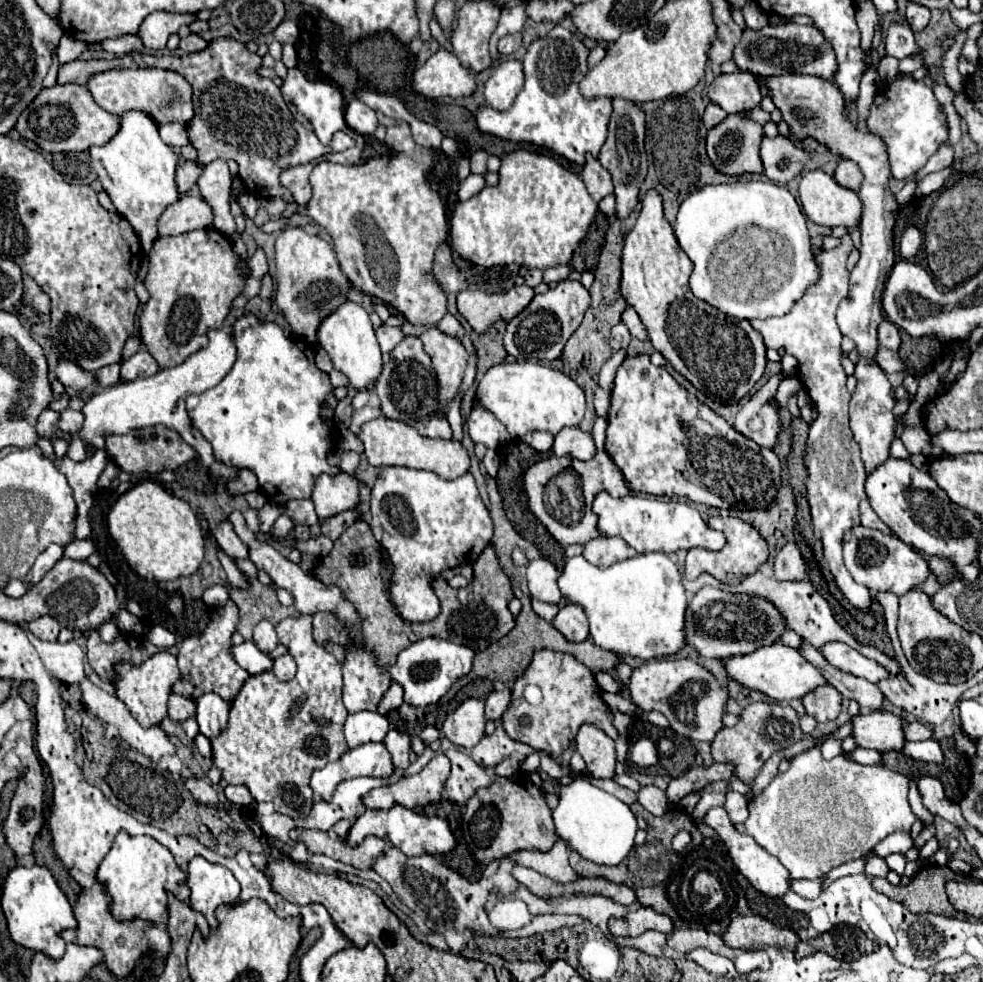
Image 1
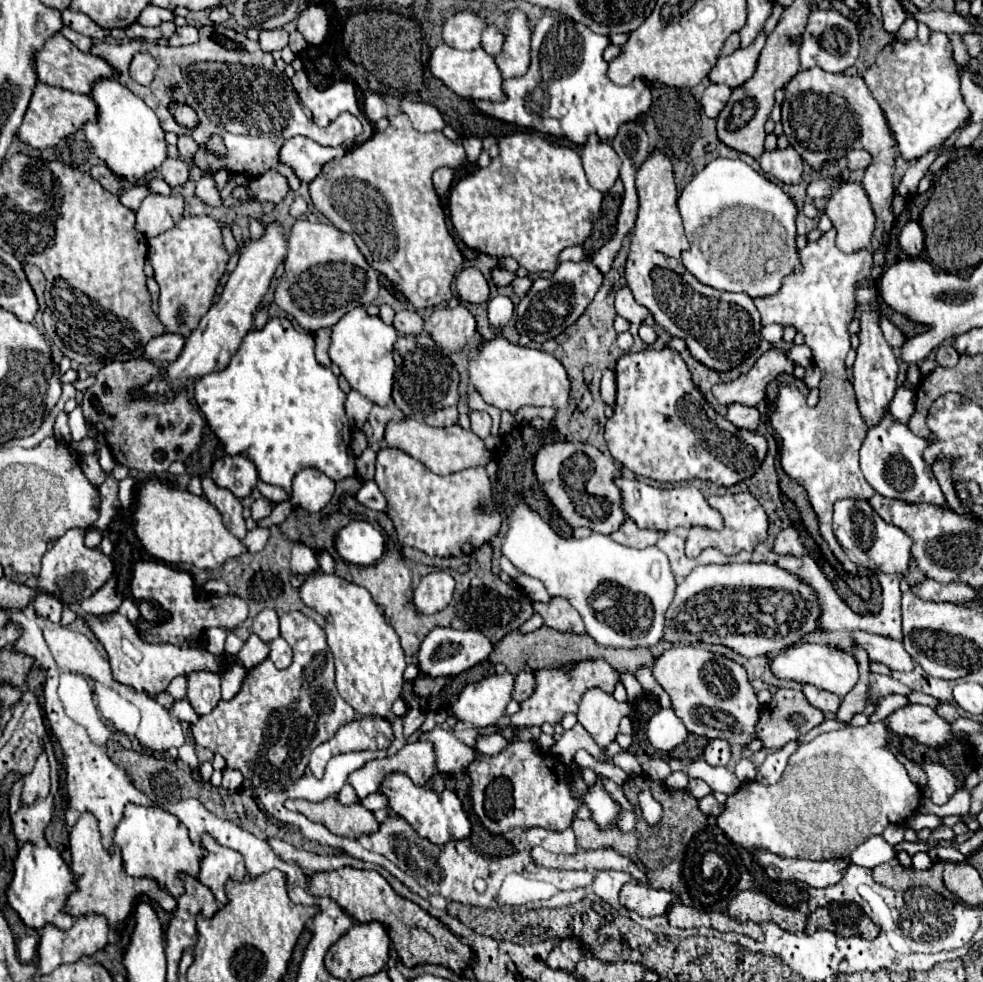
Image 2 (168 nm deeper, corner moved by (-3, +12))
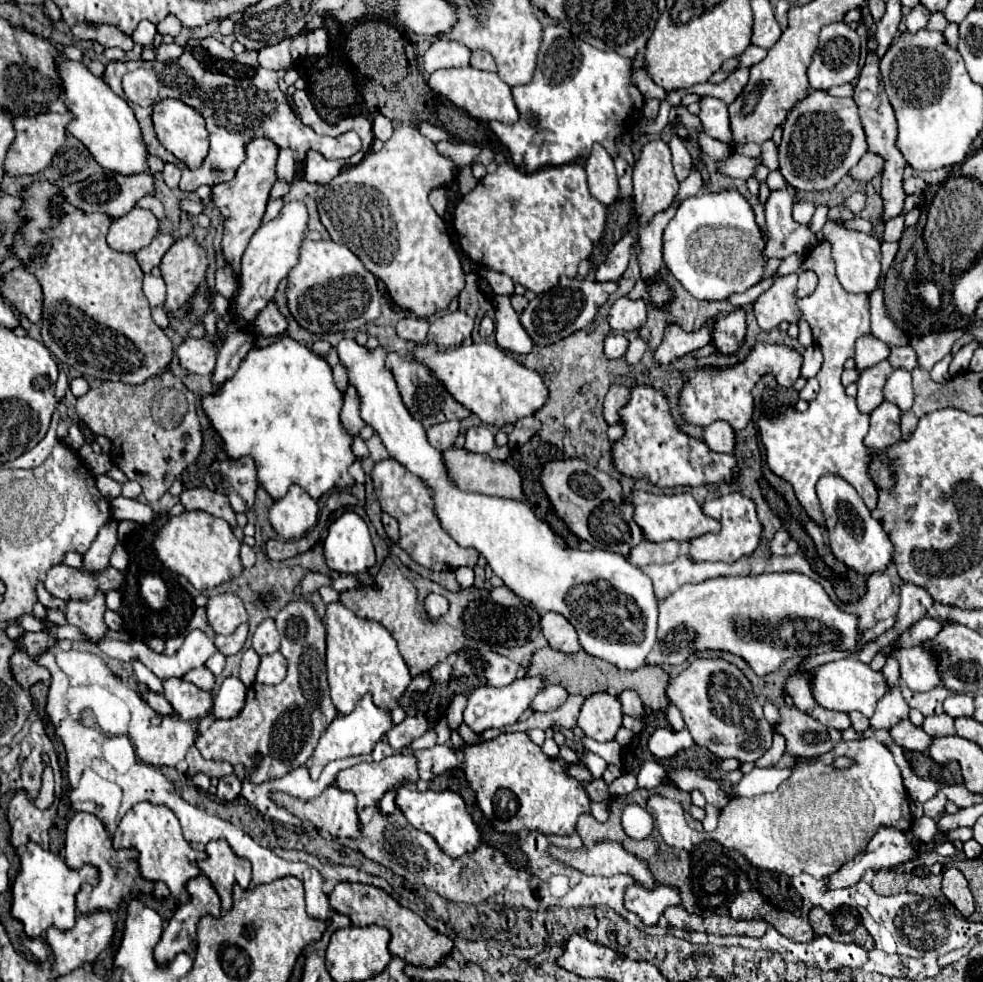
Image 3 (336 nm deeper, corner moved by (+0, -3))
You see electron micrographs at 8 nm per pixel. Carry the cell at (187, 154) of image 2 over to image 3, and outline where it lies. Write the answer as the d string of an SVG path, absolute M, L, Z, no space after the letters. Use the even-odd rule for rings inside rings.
M167 163L165 169L163 169L163 179L167 183L167 187L177 187L179 185L179 179L181 179L181 171L175 163Z

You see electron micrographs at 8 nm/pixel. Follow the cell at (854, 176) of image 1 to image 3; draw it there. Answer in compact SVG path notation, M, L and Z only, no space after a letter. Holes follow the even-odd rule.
M865 153L861 157L861 161L849 171L849 175L859 181L871 181L873 177L877 177L883 171L883 165L885 165L885 159L881 159L881 155Z

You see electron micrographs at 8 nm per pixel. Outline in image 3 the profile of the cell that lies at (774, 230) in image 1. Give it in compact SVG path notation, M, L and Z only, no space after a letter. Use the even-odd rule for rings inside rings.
M735 189L687 197L663 231L663 261L669 273L697 299L721 301L727 299L731 293L743 293L749 287L753 287L757 281L761 281L763 275L765 259L761 251L763 233L755 223L753 209L745 201L745 197Z

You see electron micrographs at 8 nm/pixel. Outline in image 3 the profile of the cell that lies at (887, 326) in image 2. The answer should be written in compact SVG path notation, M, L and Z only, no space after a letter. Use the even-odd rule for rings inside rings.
M905 345L905 347L893 347L891 355L889 355L889 363L893 367L901 367L907 371L913 371L917 367L917 353Z

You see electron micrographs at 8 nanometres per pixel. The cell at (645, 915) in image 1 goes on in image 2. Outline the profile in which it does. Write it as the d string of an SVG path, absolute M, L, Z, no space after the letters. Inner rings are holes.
M636 880L628 882L622 892L620 892L620 904L630 910L636 912L642 918L650 918L650 916L662 916L668 912L668 908L676 902L676 894L674 892L666 892L666 890L654 890L648 884L638 884Z

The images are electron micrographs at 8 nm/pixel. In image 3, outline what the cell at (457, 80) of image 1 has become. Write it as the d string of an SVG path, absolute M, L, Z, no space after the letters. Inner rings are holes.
M473 67L465 69L439 69L429 77L431 89L447 97L457 107L471 113L471 117L481 121L501 121L501 123L515 123L519 119L519 111L515 107L511 87L499 79L497 73L479 71Z

